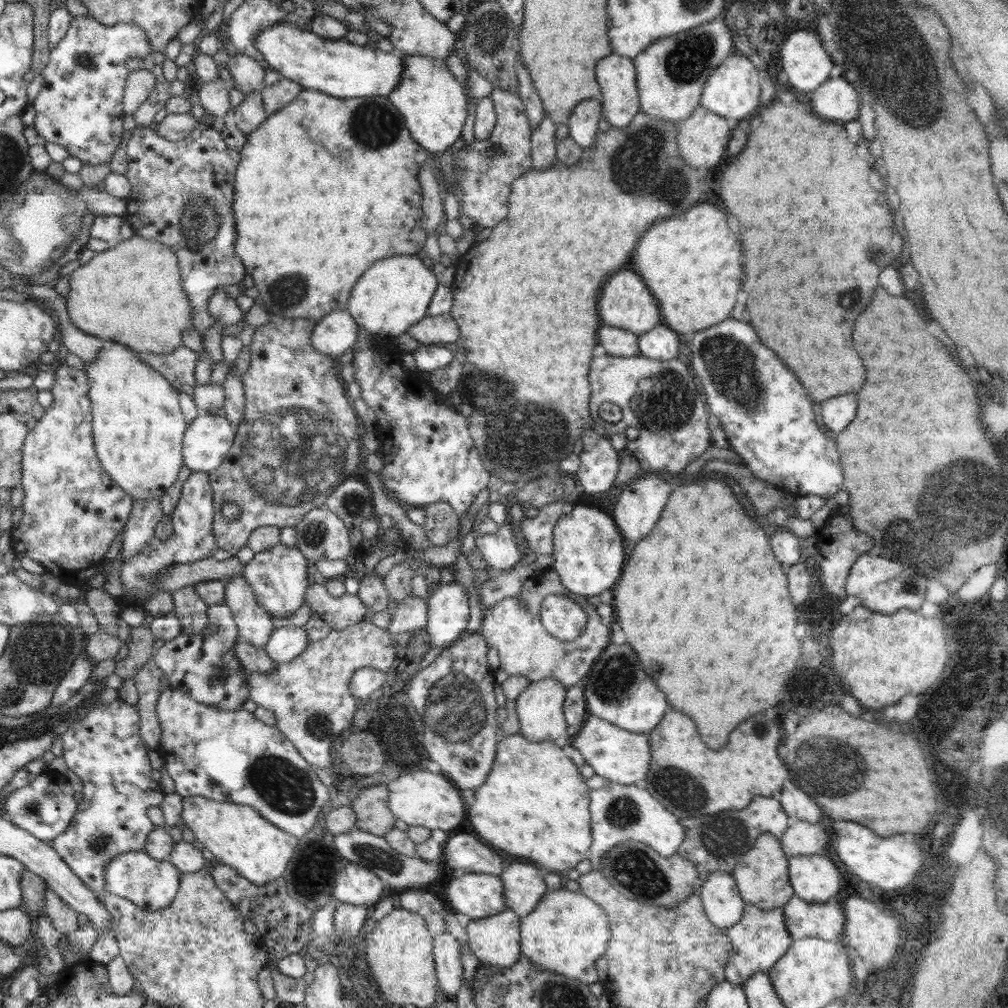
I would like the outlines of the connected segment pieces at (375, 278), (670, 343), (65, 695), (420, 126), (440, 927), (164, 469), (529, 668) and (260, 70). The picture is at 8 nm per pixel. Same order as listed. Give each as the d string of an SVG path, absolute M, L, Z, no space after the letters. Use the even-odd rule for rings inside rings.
M410 255L377 260L352 287L345 310L359 326L372 334L390 339L400 336L427 315L428 305L438 286L432 268L429 262Z
M655 326L650 332L639 335L639 354L657 361L676 358L680 352L678 333L666 326Z
M84 655L79 657L54 690L51 705L60 706L68 702L86 684L92 674L92 668L92 662L87 657Z
M396 48L393 52L402 55L404 70L398 86L387 97L403 115L414 142L428 152L446 152L461 138L467 118L467 98L462 84L454 78L442 60L403 54Z
M419 888L405 889L398 896L402 909L418 913L424 917L432 938L447 930L446 920L444 920L447 911L444 910L440 898L430 894L430 892L420 892Z
M106 341L96 359L81 364L89 383L92 414L92 436L102 468L116 485L136 499L160 498L178 480L183 464L183 436L188 423L180 410L179 393L166 378L149 364L138 359L137 352L120 341Z
M546 568L527 578L521 588L524 605L513 597L504 598L494 606L483 607L484 620L478 632L486 637L489 647L495 647L500 657L500 670L509 675L528 677L530 682L554 677L568 688L574 686L582 678L588 676L591 668L597 662L600 654L610 644L611 630L601 622L596 607L586 597L573 594L562 584L558 573L552 568ZM558 594L566 596L578 603L587 615L584 632L574 642L564 642L548 634L541 624L541 605L546 596Z
M232 51L226 66L230 69L232 81L235 82L234 88L240 90L244 96L252 91L261 91L266 85L264 83L266 69L254 58Z

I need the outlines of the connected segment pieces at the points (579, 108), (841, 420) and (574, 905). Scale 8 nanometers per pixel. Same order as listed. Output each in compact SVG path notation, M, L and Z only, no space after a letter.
M586 99L580 102L571 113L567 125L569 136L586 148L594 144L596 134L599 132L598 122L601 118L601 102L597 99Z
M842 394L826 399L821 404L822 422L829 434L837 435L856 416L856 394Z
M549 890L538 901L534 909L520 919L520 950L522 955L530 958L530 963L540 969L548 969L554 973L566 975L584 983L600 982L596 971L596 960L606 954L610 940L610 921L608 913L602 910L592 899L580 892L570 890Z

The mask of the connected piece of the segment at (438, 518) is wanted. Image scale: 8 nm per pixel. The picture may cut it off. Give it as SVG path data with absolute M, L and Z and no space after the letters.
M437 502L424 506L426 518L423 529L426 538L436 546L446 546L458 534L459 517L448 502Z

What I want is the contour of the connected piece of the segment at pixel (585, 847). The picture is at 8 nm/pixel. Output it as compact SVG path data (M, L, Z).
M510 734L498 741L496 757L486 782L475 789L476 801L467 808L466 820L480 841L498 850L508 860L524 860L536 864L545 876L548 872L568 872L578 862L588 859L592 844L589 790L579 768L555 742L532 742L522 734Z

